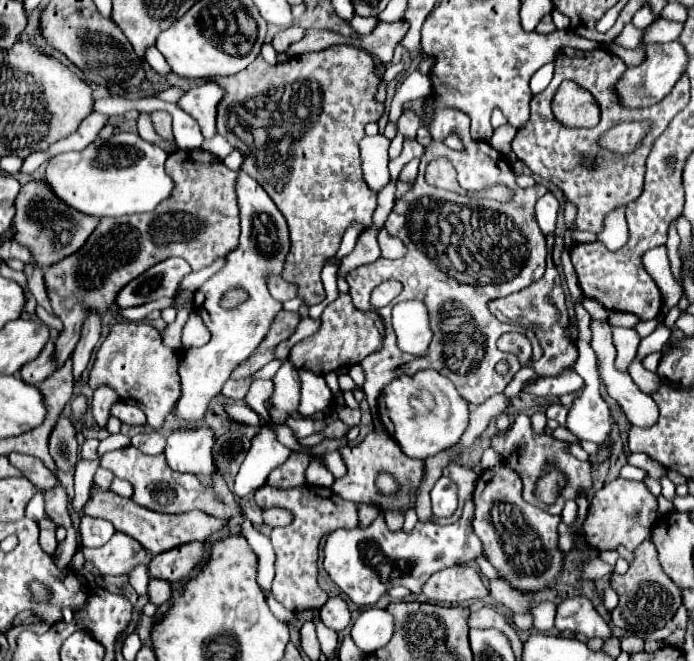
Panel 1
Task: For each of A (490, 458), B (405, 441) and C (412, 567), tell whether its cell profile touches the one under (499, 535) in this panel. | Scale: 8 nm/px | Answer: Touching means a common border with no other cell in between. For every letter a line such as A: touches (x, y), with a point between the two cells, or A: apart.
A: touches (491, 468)
B: apart
C: touches (472, 528)

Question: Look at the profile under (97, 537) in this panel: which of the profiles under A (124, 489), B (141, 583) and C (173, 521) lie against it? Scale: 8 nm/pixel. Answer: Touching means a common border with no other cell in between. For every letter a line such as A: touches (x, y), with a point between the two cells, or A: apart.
A: apart
B: apart
C: touches (99, 517)

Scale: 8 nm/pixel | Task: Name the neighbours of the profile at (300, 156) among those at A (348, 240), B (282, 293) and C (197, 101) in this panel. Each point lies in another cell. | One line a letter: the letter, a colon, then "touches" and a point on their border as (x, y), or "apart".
A: touches (345, 231)
B: touches (289, 283)
C: touches (218, 102)

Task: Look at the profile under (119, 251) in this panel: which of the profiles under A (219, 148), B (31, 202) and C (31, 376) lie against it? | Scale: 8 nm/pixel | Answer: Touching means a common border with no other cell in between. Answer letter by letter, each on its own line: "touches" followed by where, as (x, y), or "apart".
A: touches (211, 153)
B: touches (77, 249)
C: touches (54, 355)

